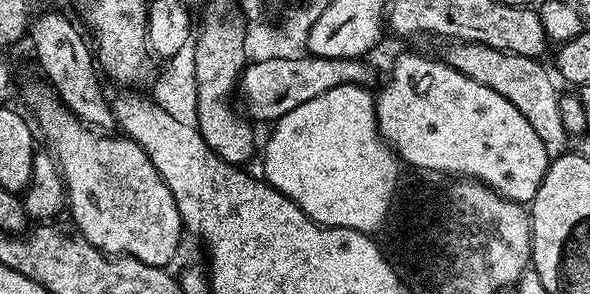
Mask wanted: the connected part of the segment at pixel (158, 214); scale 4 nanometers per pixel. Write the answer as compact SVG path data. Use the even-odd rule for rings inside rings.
M45 83L31 86L30 108L34 111L32 120L37 131L40 136L42 131L42 136L46 139L45 147L58 161L58 169L62 171L68 212L70 208L69 219L80 230L80 234L84 234L84 238L88 238L92 246L108 256L131 256L157 268L170 266L182 244L184 229L180 210L176 210L176 198L172 198L172 190L168 190L164 178L160 178L156 166L152 166L152 158L144 154L144 150L135 140L125 135L99 134L95 129L87 127L62 104Z

